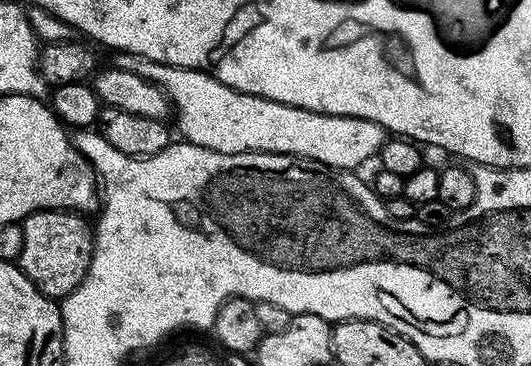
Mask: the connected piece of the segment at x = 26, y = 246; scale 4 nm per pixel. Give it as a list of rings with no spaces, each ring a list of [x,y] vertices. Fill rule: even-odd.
[[[36,211],[21,223],[21,272],[37,286],[38,291],[42,291],[47,298],[54,301],[60,301],[70,295],[89,272],[95,246],[95,231],[81,219],[84,218],[75,211]]]

